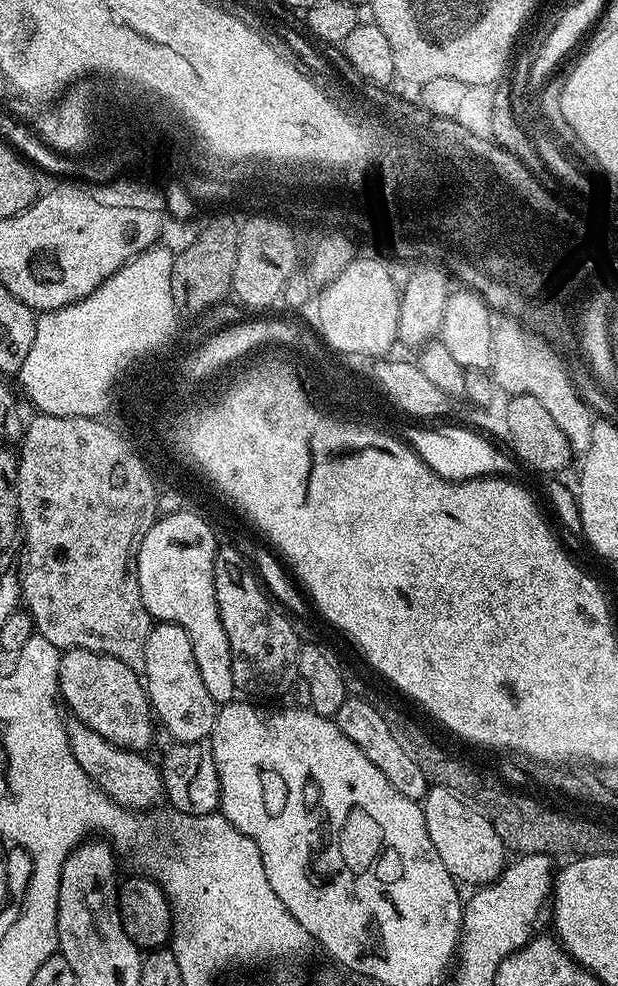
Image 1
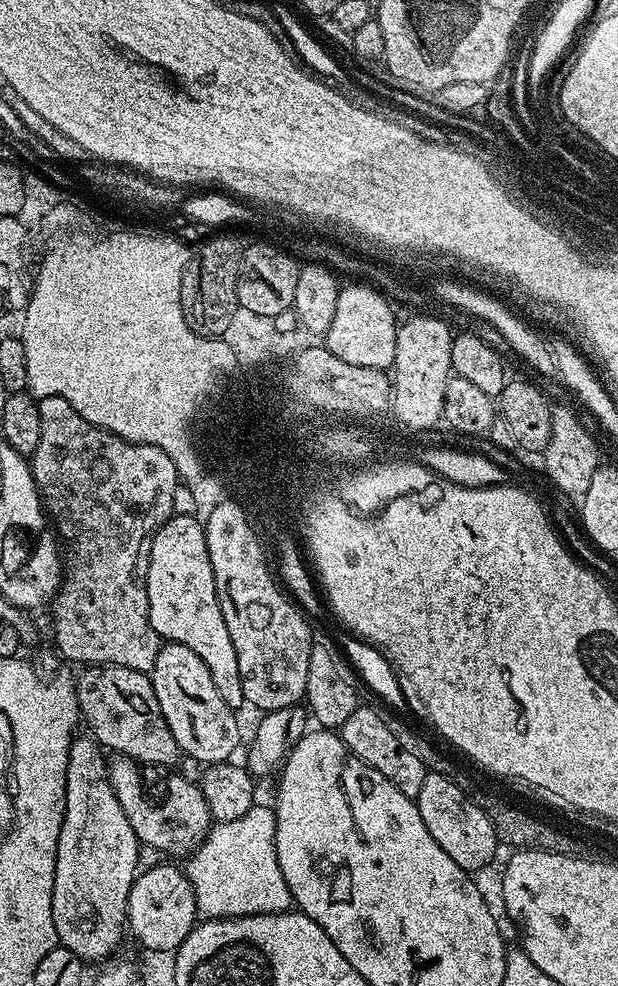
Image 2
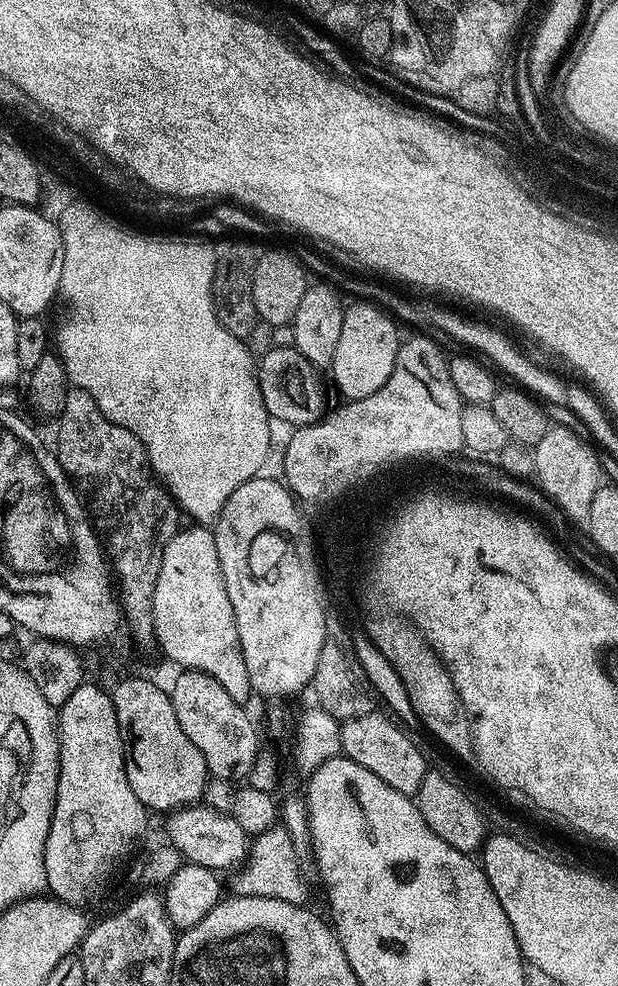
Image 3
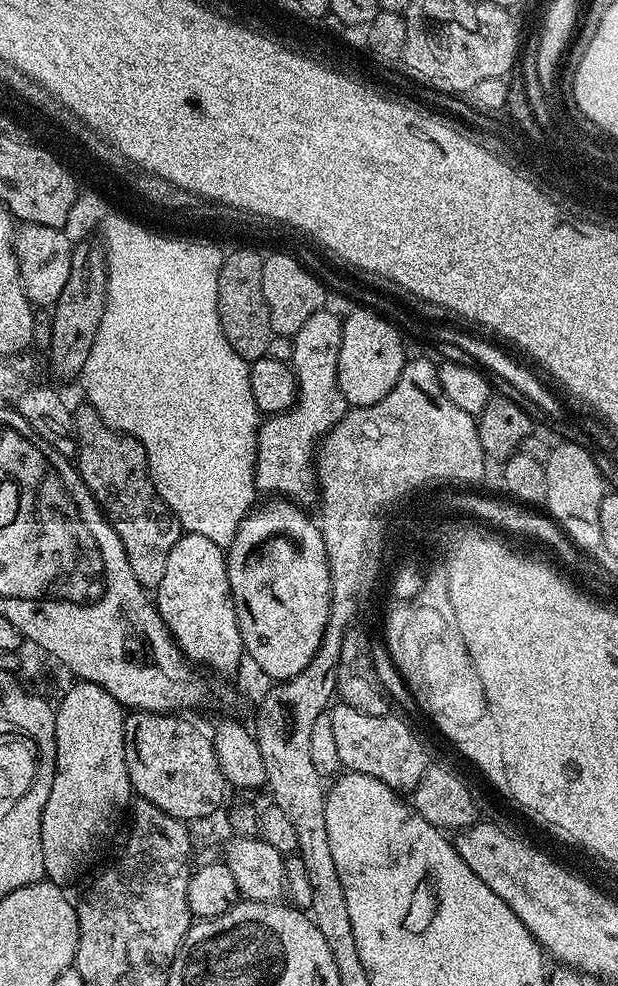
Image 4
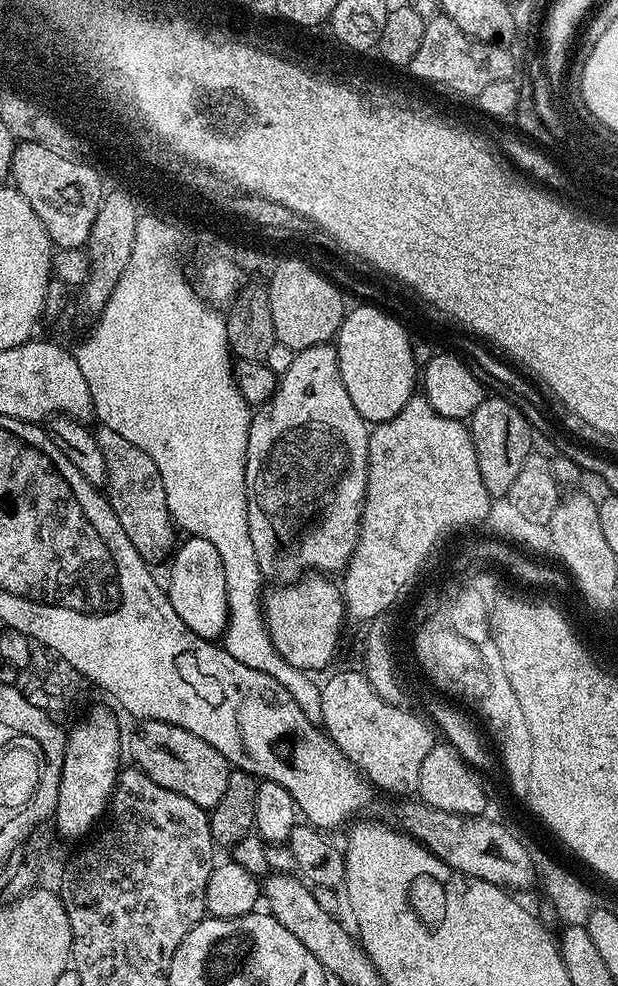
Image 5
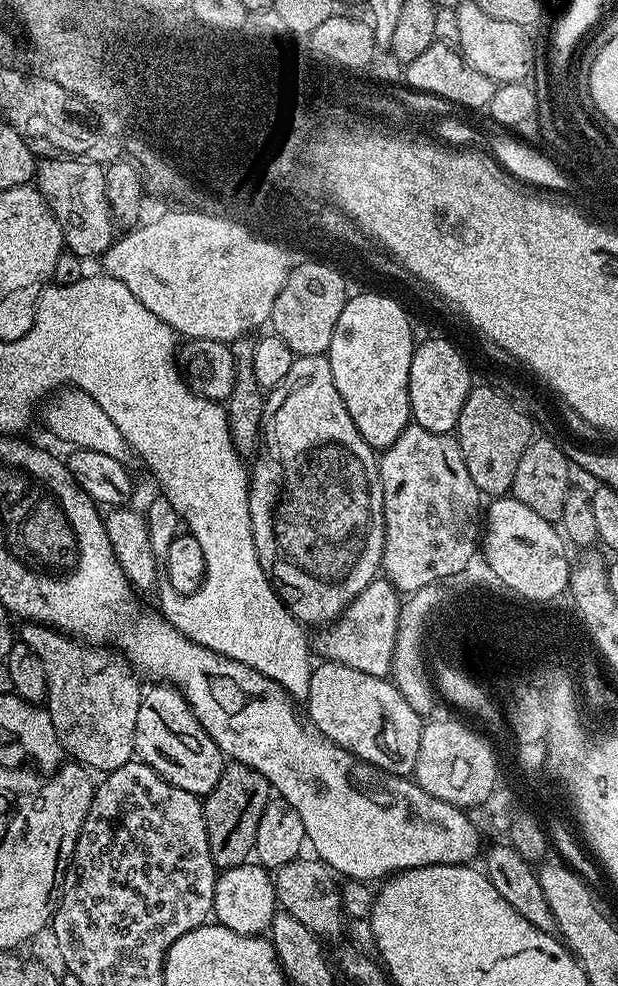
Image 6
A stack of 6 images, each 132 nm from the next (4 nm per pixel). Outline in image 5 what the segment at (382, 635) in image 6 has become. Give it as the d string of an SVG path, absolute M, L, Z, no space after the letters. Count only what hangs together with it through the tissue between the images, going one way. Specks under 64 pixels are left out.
M305 574L290 584L272 586L262 596L264 624L268 627L274 650L290 666L309 674L317 674L336 656L340 631L346 625L344 597L337 581L324 574Z

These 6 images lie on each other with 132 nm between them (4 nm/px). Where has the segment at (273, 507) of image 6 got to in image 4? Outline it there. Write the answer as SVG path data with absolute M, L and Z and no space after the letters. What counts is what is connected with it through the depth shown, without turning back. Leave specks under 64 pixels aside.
M329 310L315 312L297 330L296 335L291 337L293 344L293 356L290 367L296 374L298 391L296 402L291 409L279 414L272 414L261 423L259 432L256 433L256 491L272 498L283 498L292 501L297 506L315 505L318 500L318 485L316 482L316 470L314 467L314 453L318 447L318 442L323 440L334 425L348 411L350 405L345 400L338 378L338 358L340 357L340 347L342 346L342 334L344 326L341 317L335 316Z

